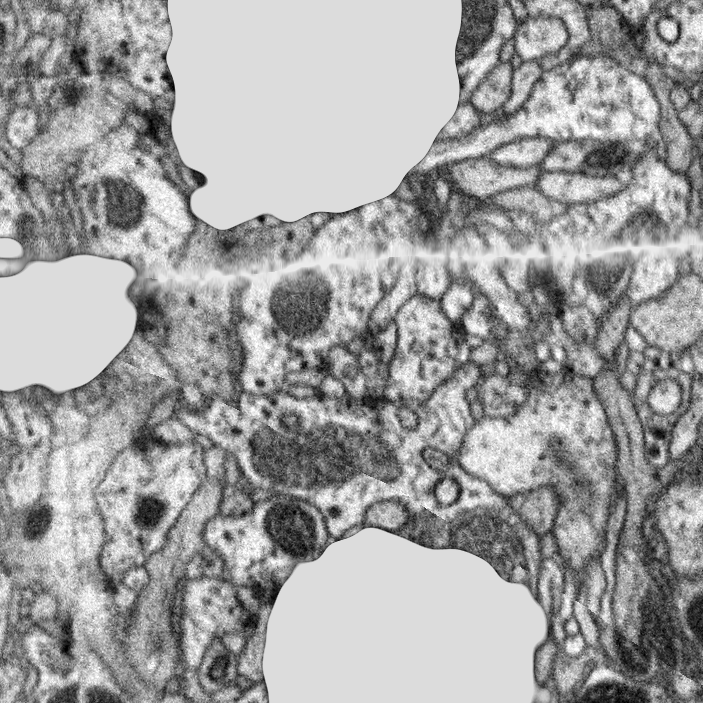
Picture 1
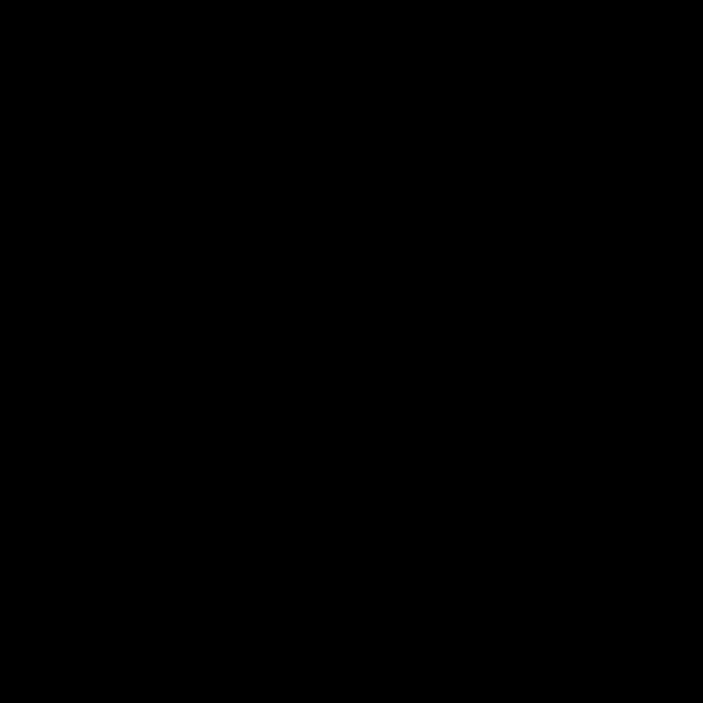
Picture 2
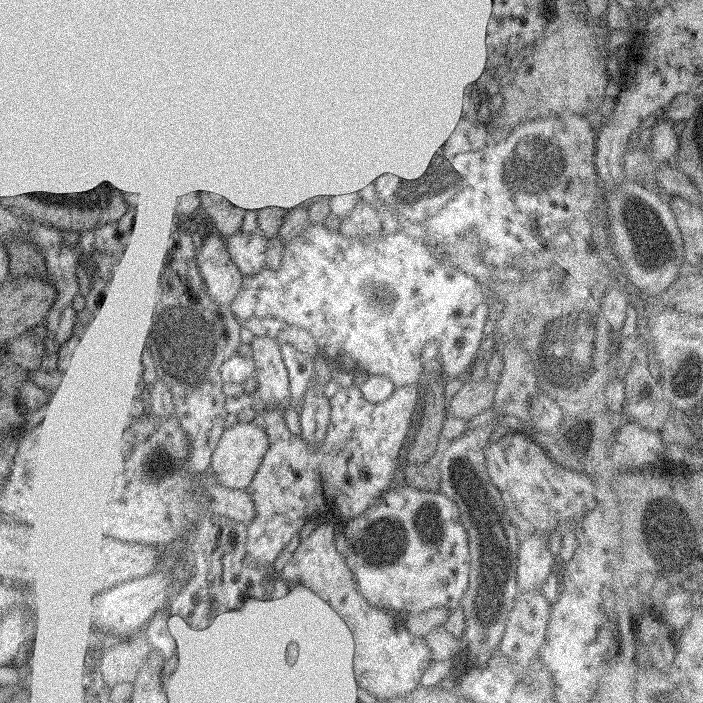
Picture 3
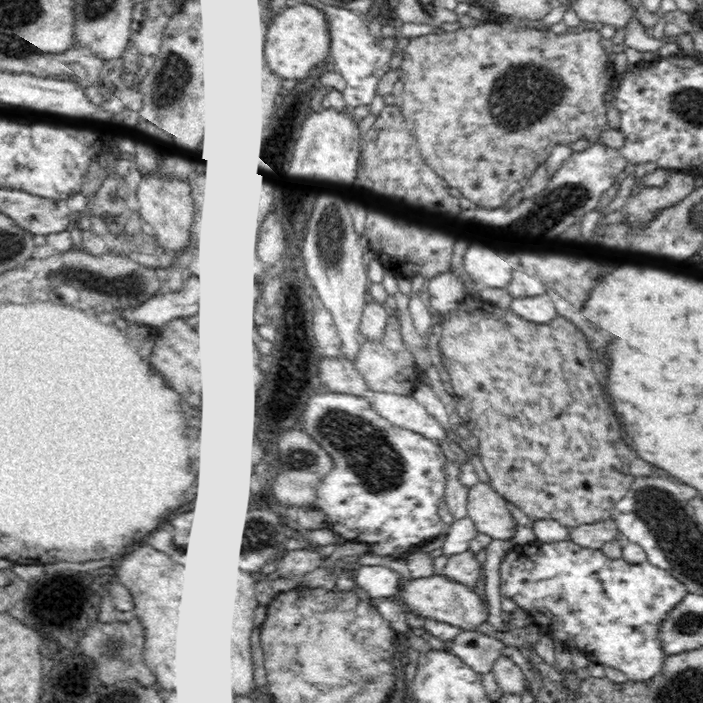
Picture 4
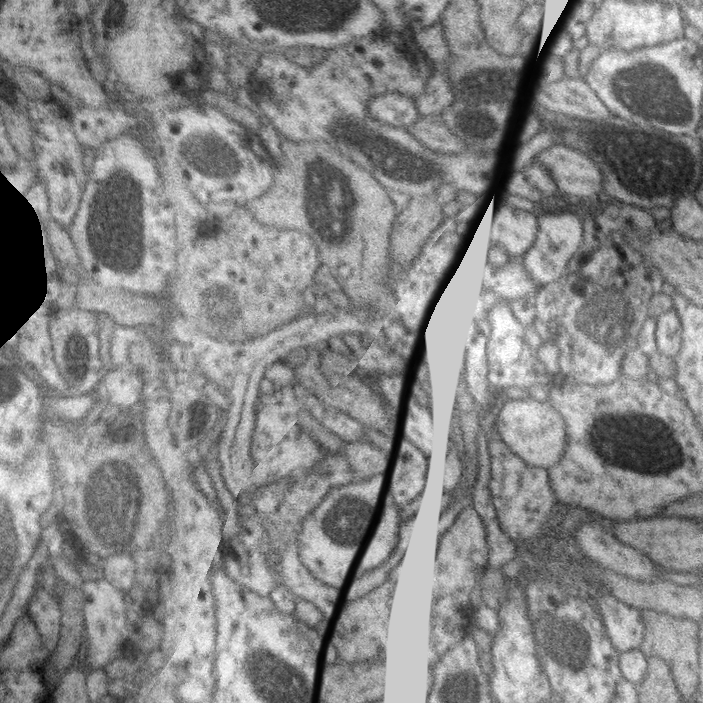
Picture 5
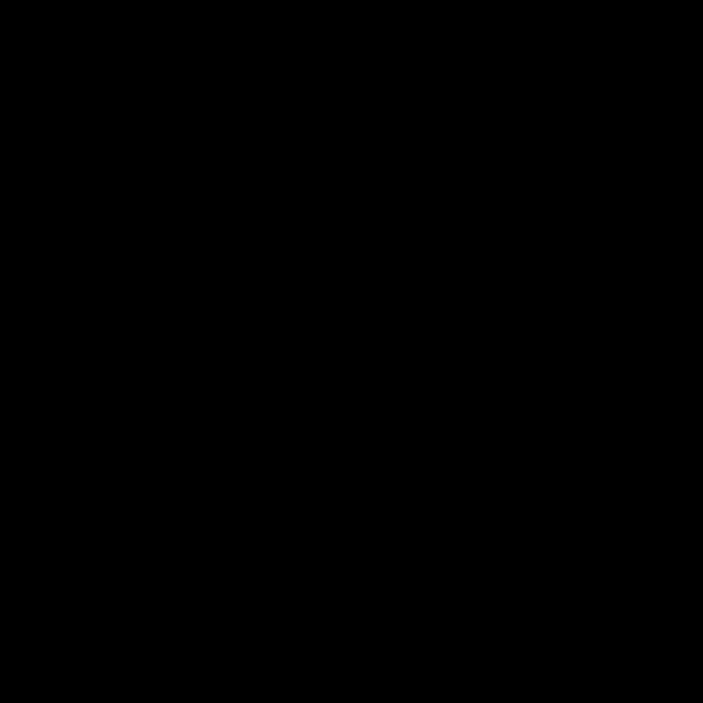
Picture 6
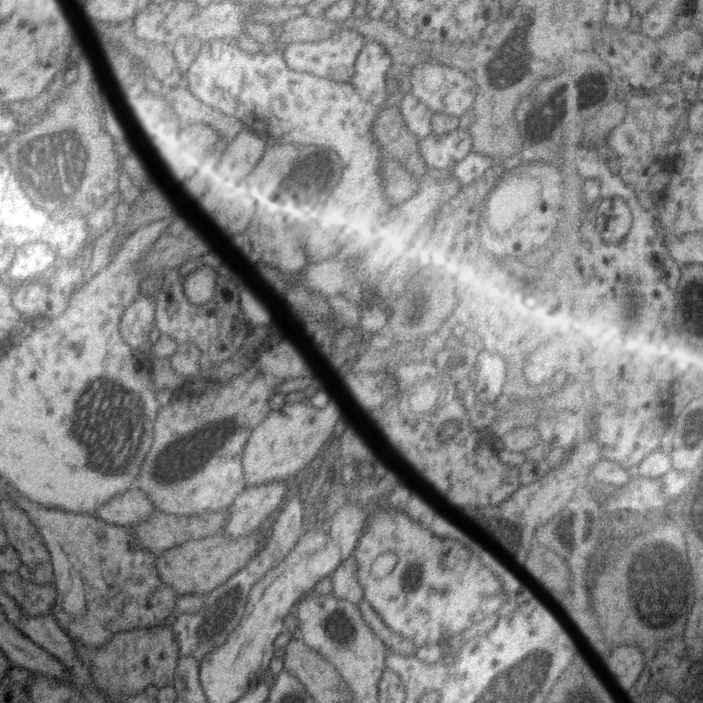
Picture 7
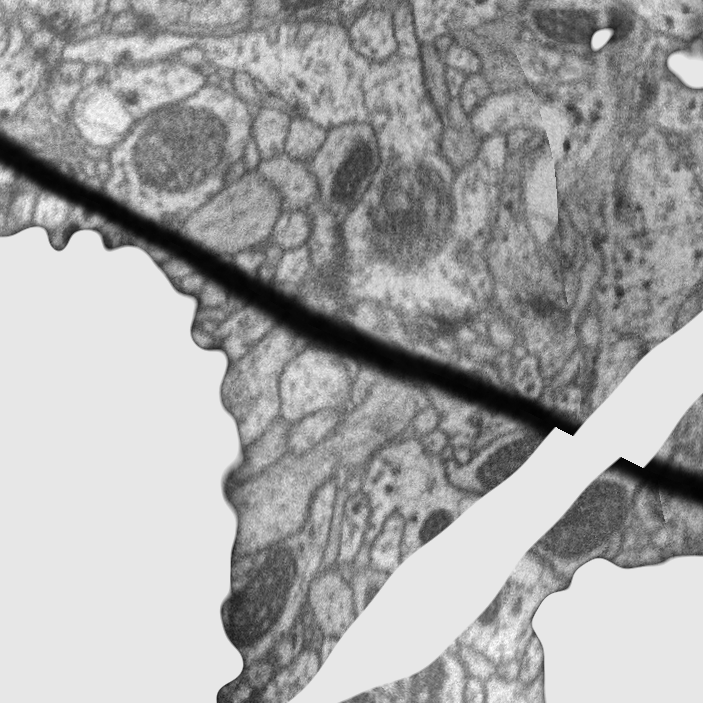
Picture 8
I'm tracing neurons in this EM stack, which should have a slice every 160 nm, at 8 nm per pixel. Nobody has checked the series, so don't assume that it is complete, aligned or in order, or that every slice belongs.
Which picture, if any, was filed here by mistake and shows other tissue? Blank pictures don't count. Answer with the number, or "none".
4

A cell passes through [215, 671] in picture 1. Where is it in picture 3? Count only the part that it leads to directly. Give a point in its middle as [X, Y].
[463, 476]

